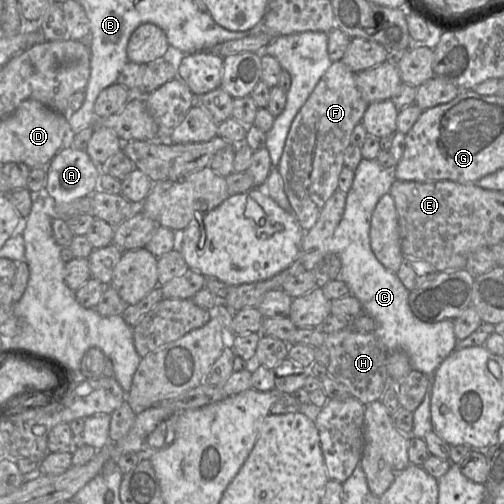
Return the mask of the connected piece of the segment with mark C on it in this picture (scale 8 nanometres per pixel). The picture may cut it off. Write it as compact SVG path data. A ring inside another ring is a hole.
M362 159L356 169L350 190L347 192L346 205L343 217L335 229L332 237L328 238L316 249L325 254L337 255L342 264L338 280L342 280L349 288L350 295L356 297L361 303L363 313L370 316L376 324L374 332L380 338L388 353L394 350L404 351L412 366L412 370L420 371L426 375L433 375L440 363L450 355L458 343L454 333L452 319L428 323L417 318L409 305L410 292L398 278L397 274L386 269L374 255L370 243L370 225L372 213L379 199L389 190L396 180L394 170L382 167L375 159Z

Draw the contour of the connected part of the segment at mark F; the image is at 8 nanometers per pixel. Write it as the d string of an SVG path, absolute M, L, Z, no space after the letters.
M338 60L332 62L293 119L277 169L292 212L304 231L316 223L326 201L338 189L344 152L368 104L356 86L355 73Z

